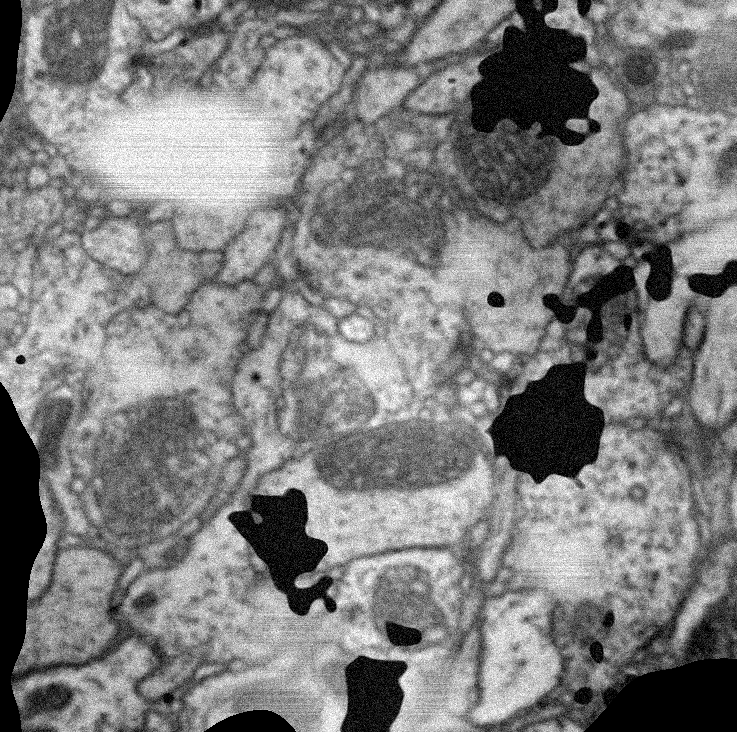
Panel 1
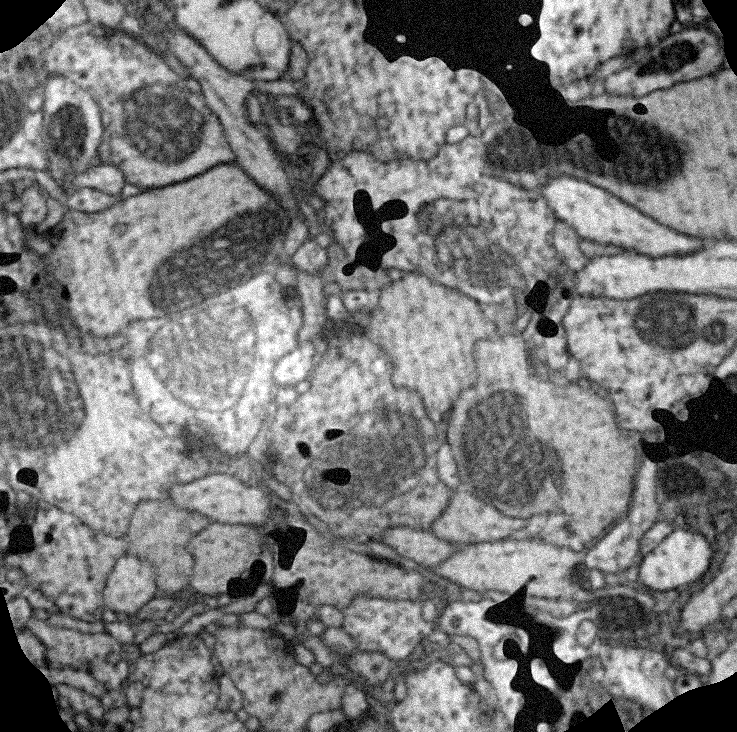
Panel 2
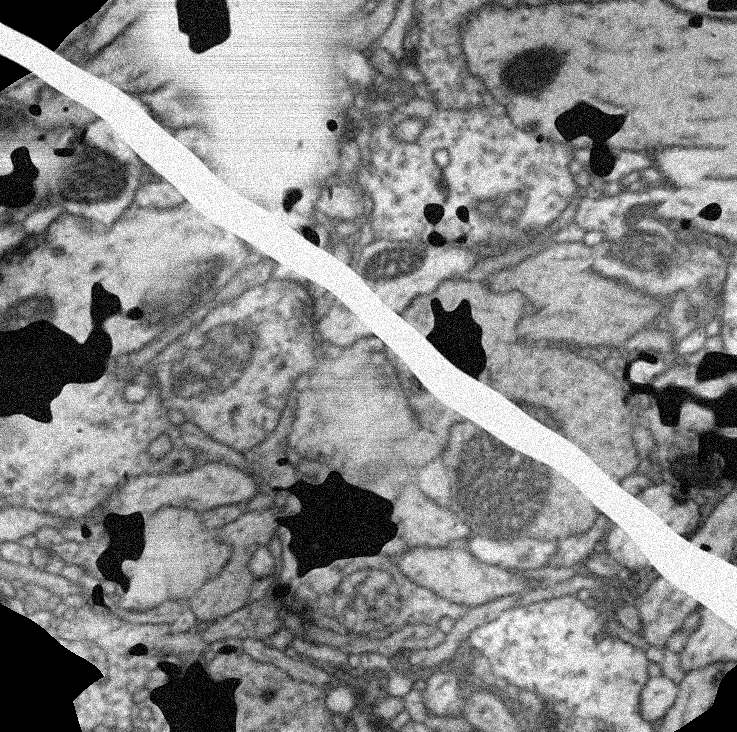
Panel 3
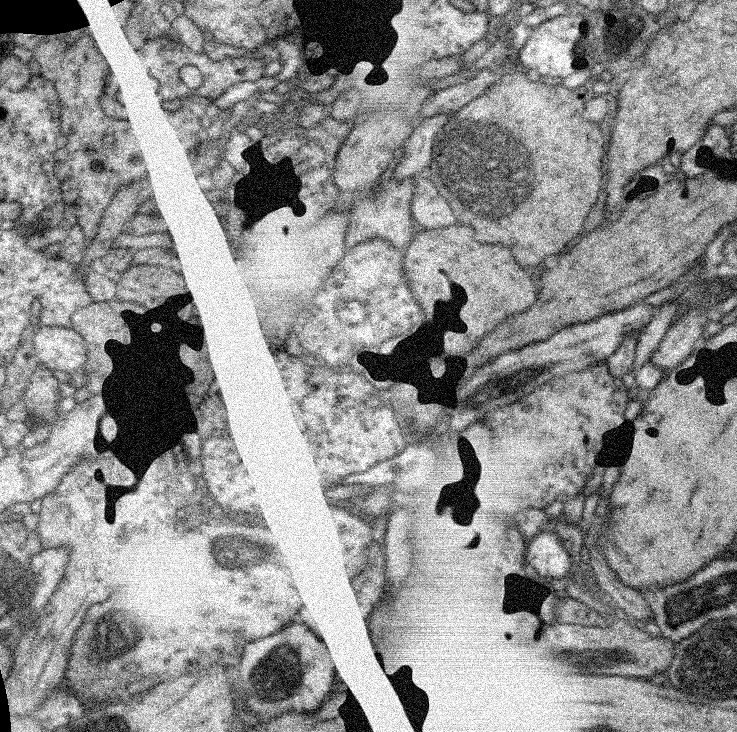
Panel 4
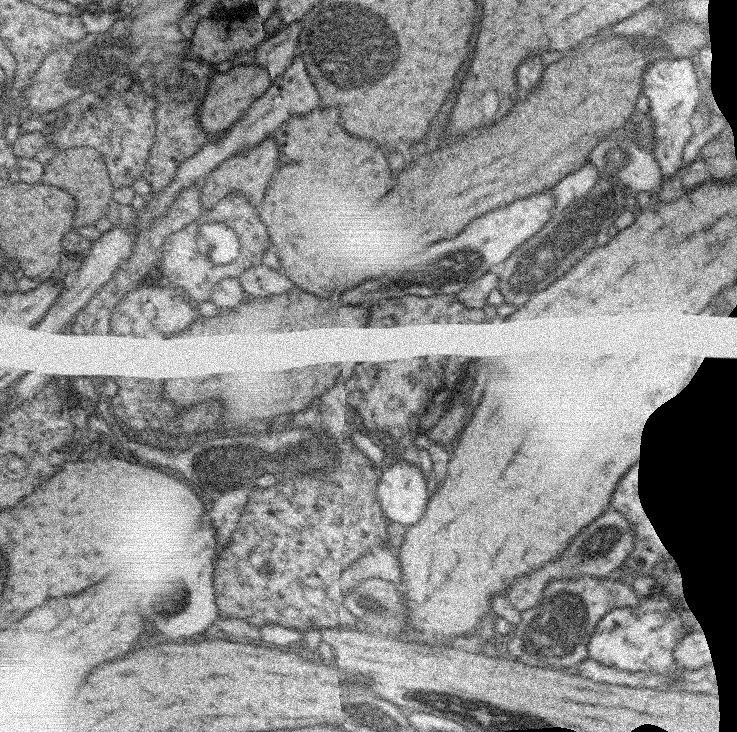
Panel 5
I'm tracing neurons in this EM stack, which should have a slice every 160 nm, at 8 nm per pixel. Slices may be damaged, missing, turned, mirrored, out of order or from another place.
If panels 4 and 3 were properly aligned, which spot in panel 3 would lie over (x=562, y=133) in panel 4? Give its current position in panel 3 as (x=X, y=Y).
(x=603, y=446)

